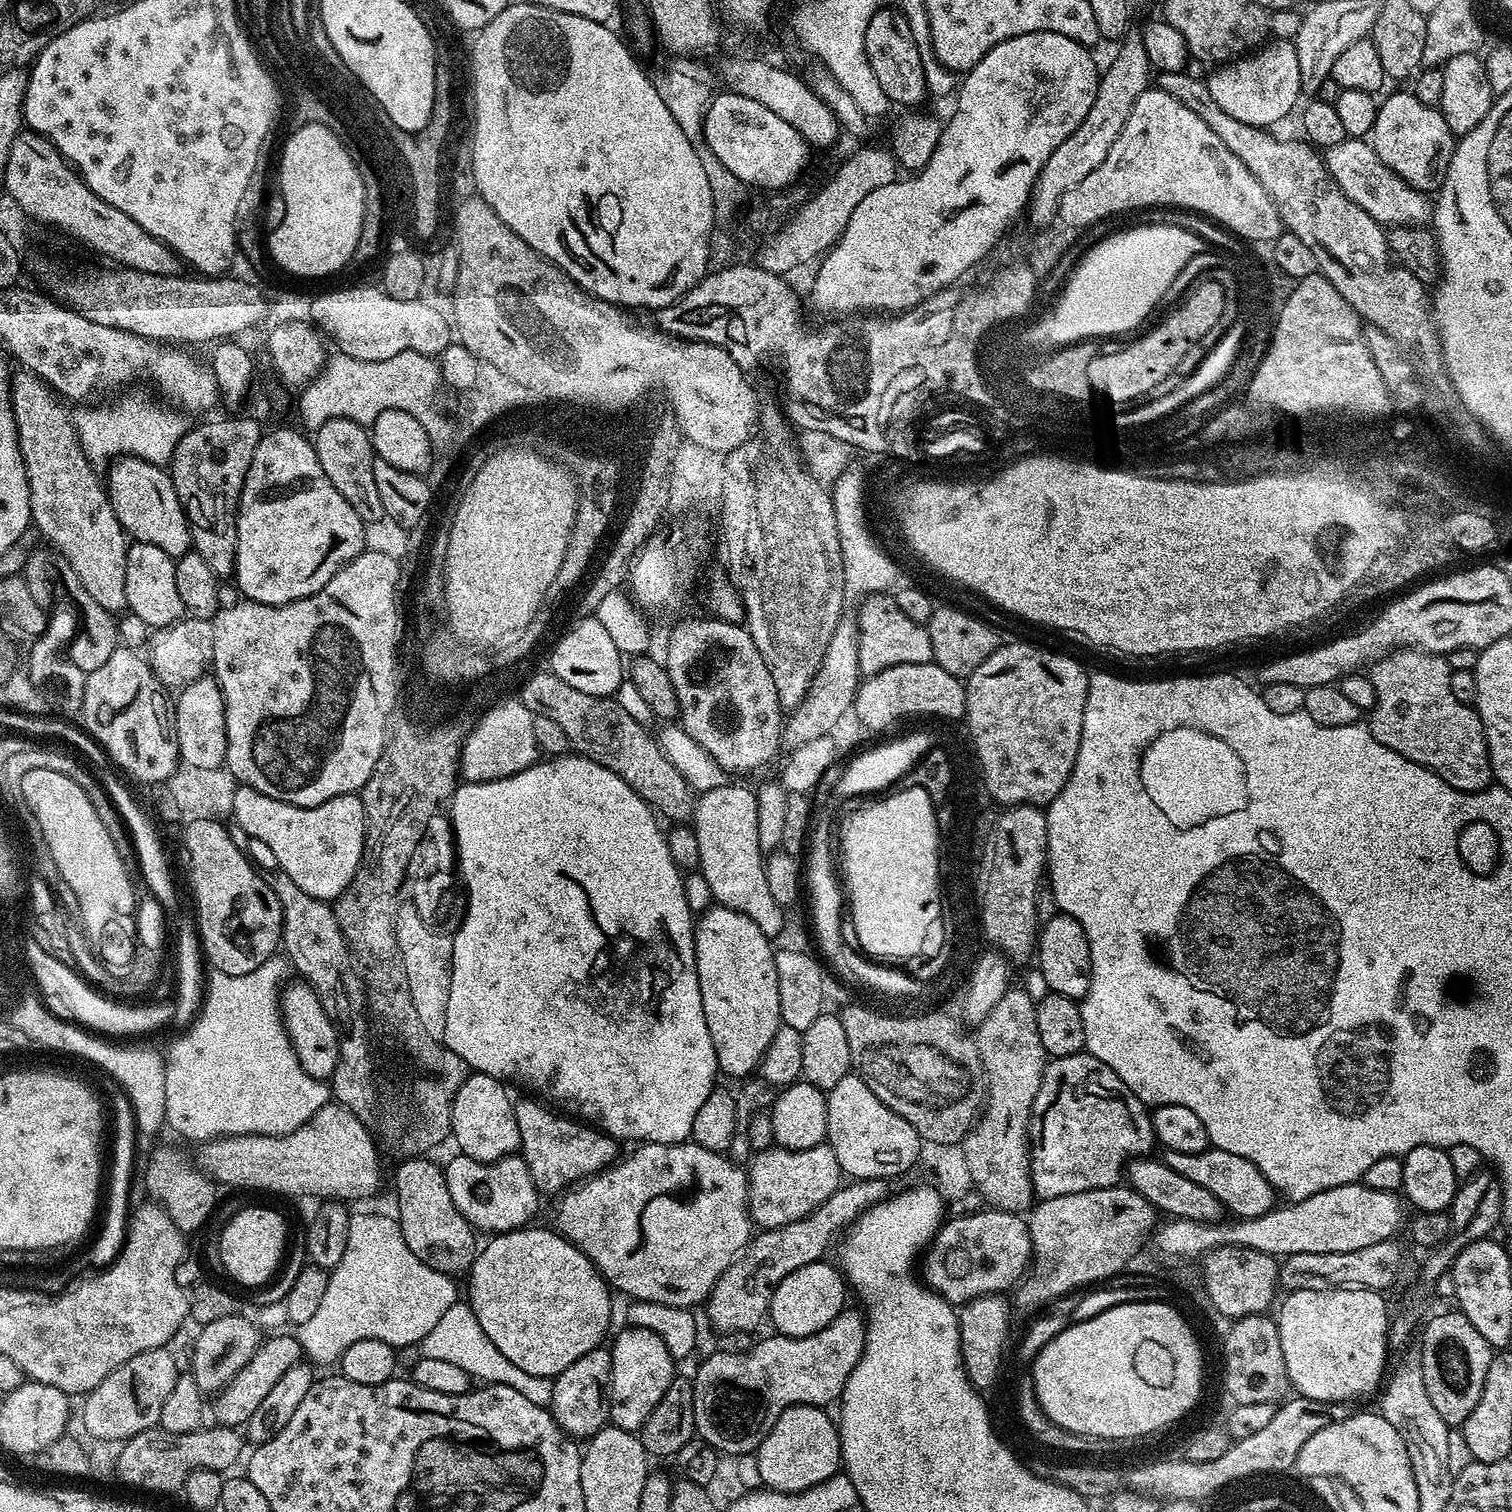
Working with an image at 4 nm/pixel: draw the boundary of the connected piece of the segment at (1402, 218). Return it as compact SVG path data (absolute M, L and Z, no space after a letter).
M1349 138L1338 146L1327 149L1323 153L1324 164L1328 167L1328 173L1334 178L1334 182L1370 218L1374 218L1382 226L1424 226L1431 221L1433 205L1425 193L1417 188L1411 188L1402 178L1378 158L1378 154L1372 148L1371 143L1364 138Z

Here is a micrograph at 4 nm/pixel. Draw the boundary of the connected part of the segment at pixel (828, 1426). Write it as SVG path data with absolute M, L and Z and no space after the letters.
M813 1404L790 1406L774 1422L774 1426L766 1434L766 1438L755 1451L761 1482L765 1489L774 1492L801 1492L810 1490L810 1486L818 1486L831 1476L841 1471L840 1429L837 1421L827 1416L824 1408L816 1408Z

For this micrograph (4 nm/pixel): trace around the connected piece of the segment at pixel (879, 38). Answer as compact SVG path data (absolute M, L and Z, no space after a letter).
M885 6L876 12L870 18L870 28L866 30L865 50L869 55L870 66L878 76L879 85L893 105L923 105L920 103L923 102L924 96L929 95L928 83L924 77L924 63L910 22L904 17L903 12L891 6Z

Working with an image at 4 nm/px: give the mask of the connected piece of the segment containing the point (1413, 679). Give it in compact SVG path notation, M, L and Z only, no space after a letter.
M1398 648L1395 652L1388 653L1383 659L1375 661L1370 668L1374 694L1376 695L1376 704L1370 709L1370 716L1372 716L1370 727L1374 738L1378 738L1378 742L1382 742L1382 746L1390 746L1390 750L1402 754L1402 758L1406 758L1410 762L1418 762L1423 768L1428 768L1432 772L1438 773L1451 788L1457 788L1463 792L1483 792L1494 780L1492 767L1488 761L1486 734L1484 733L1484 727L1480 721L1480 716L1476 713L1475 707L1471 704L1458 702L1458 698L1454 698L1454 693L1450 691L1450 674L1452 671L1452 667L1448 665L1447 655L1434 652L1421 652L1418 648Z

